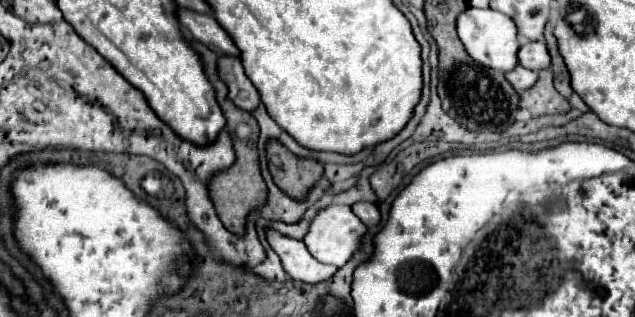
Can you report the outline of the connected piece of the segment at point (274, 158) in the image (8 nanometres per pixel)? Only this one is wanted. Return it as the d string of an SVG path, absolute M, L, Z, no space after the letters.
M267 140L267 162L273 182L291 198L301 198L323 176L323 164L299 158L279 140Z

